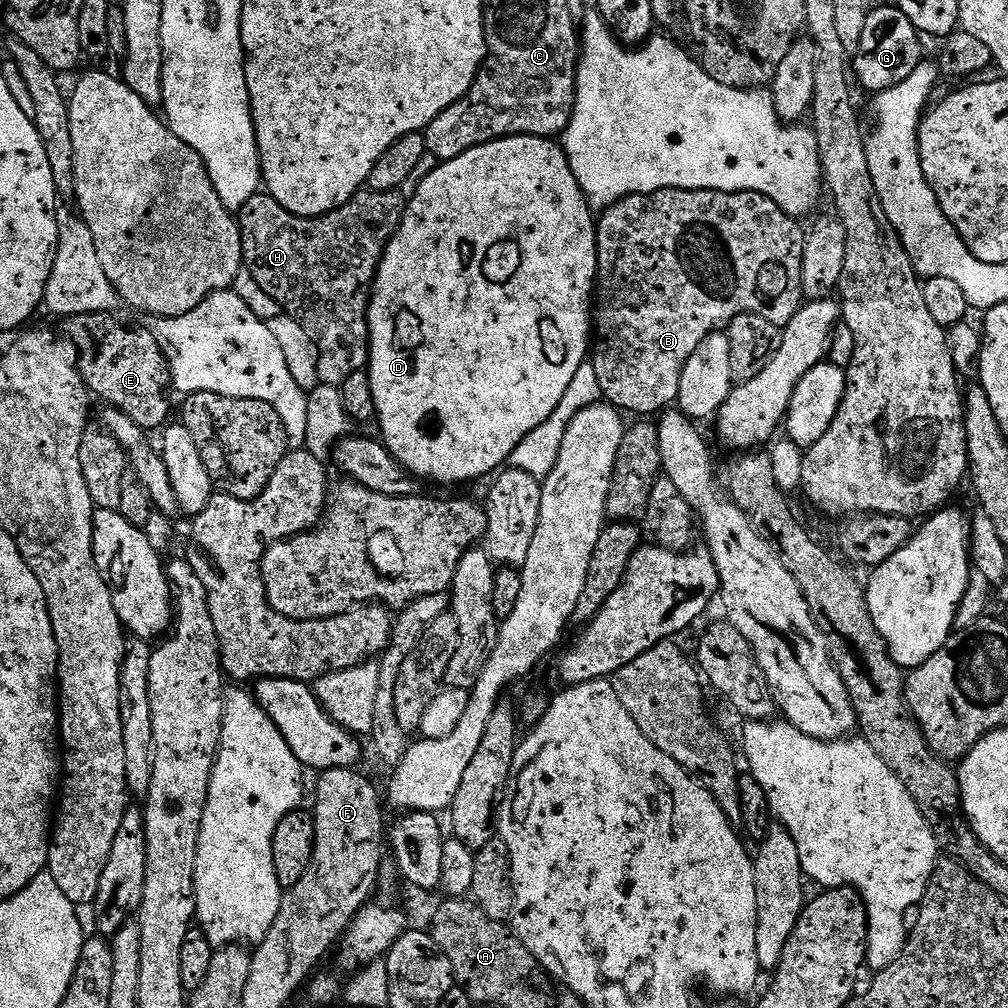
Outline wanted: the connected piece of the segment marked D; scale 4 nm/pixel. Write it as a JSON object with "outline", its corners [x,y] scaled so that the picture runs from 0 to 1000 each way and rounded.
{"outline":[[[503,135],[470,145],[454,153],[454,157],[437,161],[415,185],[414,190],[404,199],[401,215],[377,257],[369,296],[365,300],[363,368],[371,391],[372,420],[377,421],[376,436],[402,466],[433,480],[460,480],[463,476],[487,473],[507,457],[514,438],[518,438],[522,431],[534,427],[534,423],[554,407],[554,399],[558,399],[562,387],[565,387],[573,363],[585,353],[585,330],[589,325],[591,224],[588,207],[584,206],[573,185],[573,177],[569,177],[563,155],[551,138],[543,135]]]}

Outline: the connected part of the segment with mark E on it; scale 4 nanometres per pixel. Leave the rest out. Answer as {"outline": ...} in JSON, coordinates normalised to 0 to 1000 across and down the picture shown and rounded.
{"outline":[[[90,310],[68,313],[63,318],[77,358],[79,373],[92,394],[125,411],[141,426],[162,426],[168,420],[167,393],[169,370],[167,357],[146,324],[122,321],[110,310]]]}

